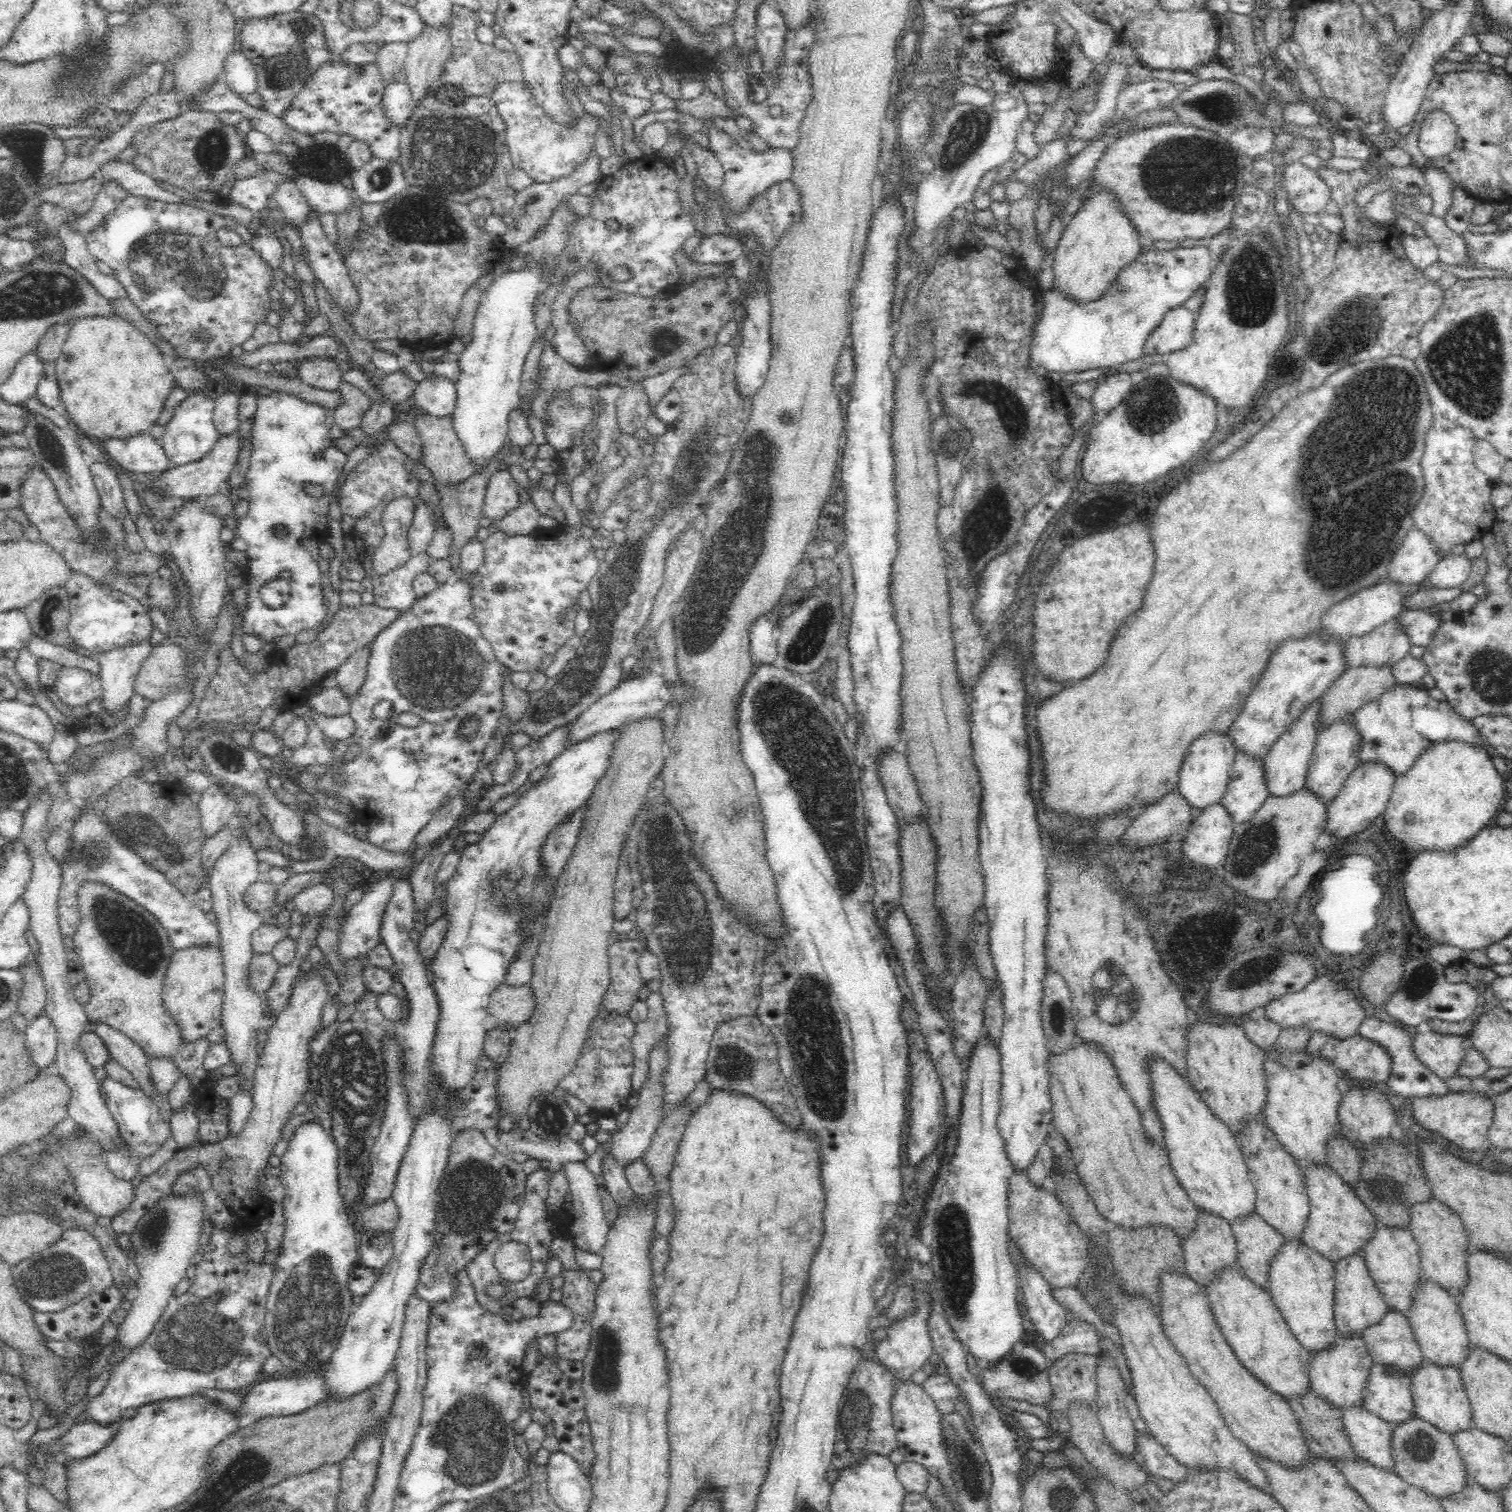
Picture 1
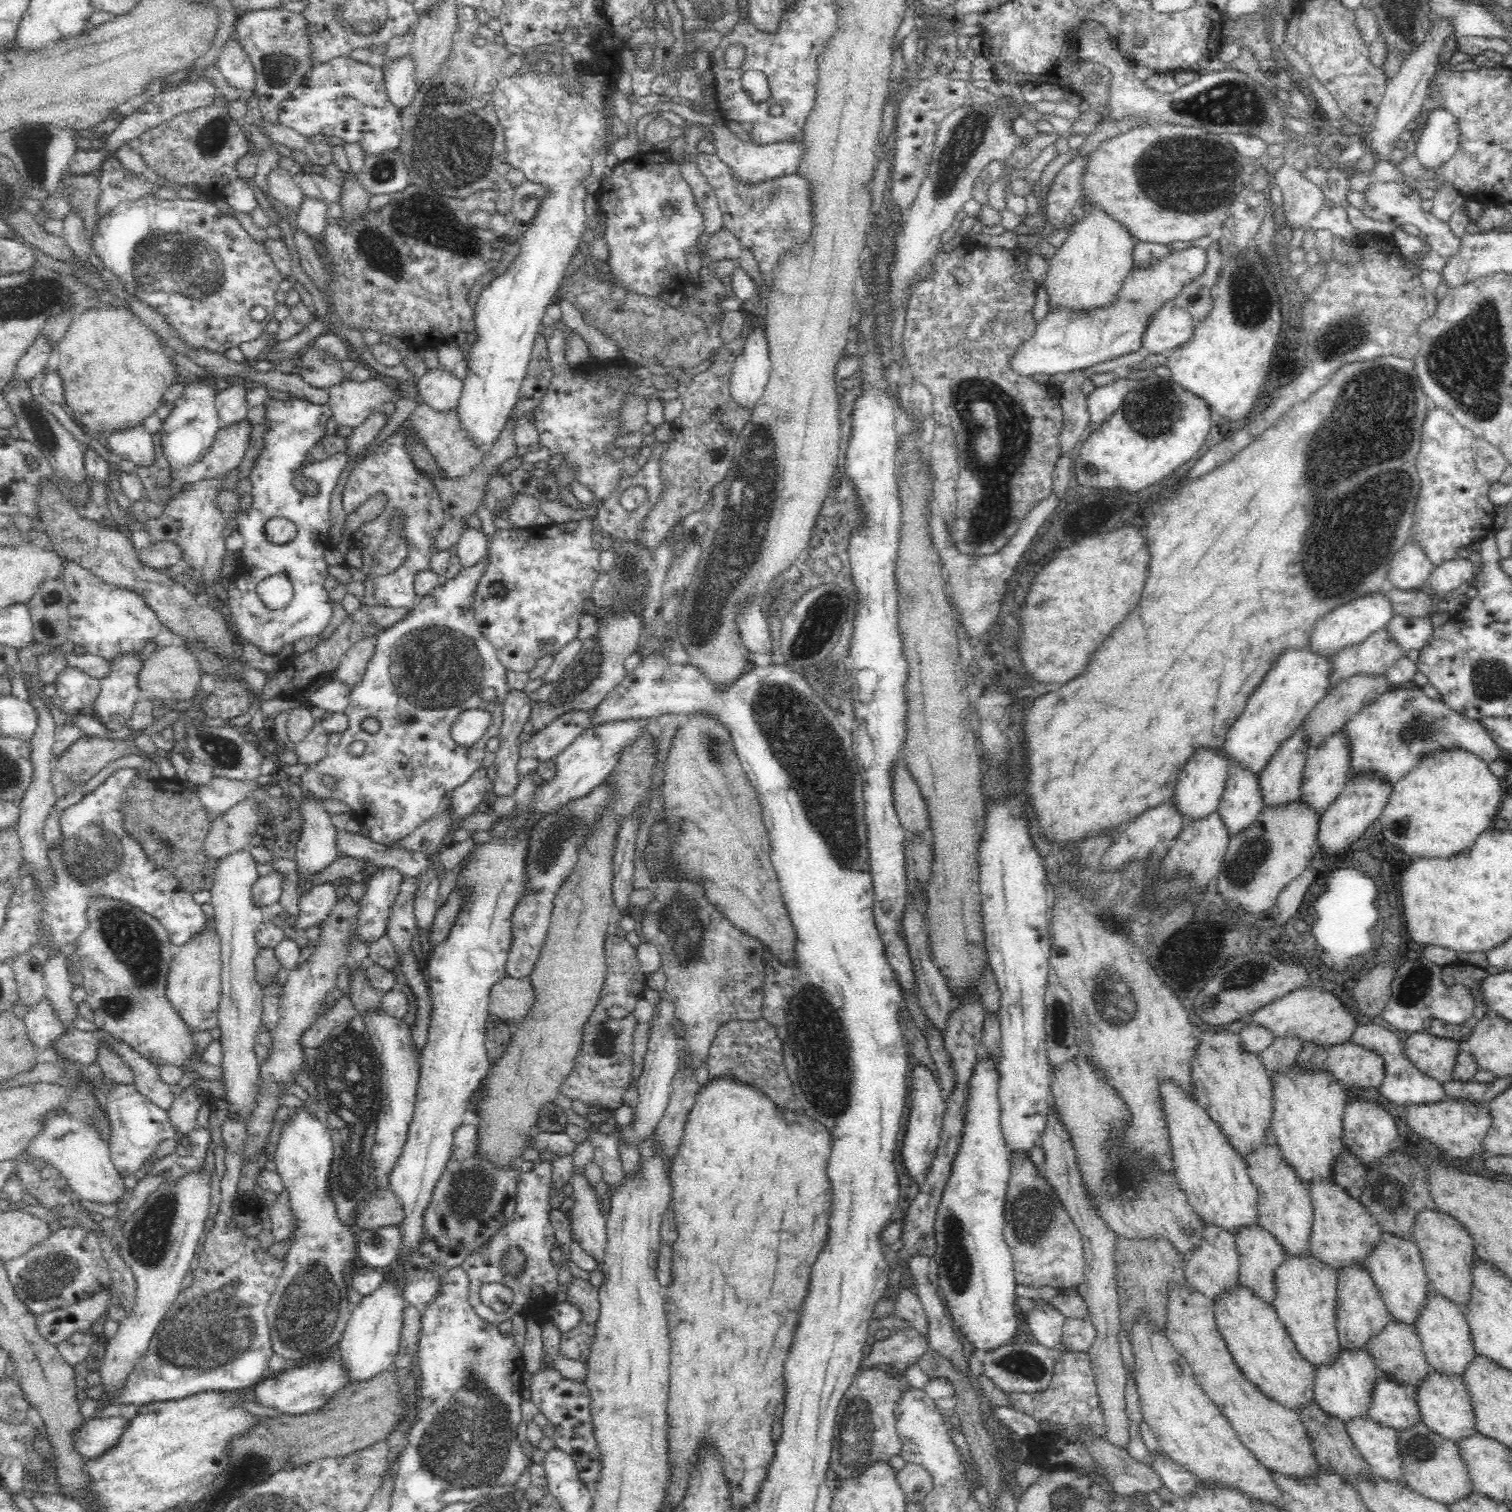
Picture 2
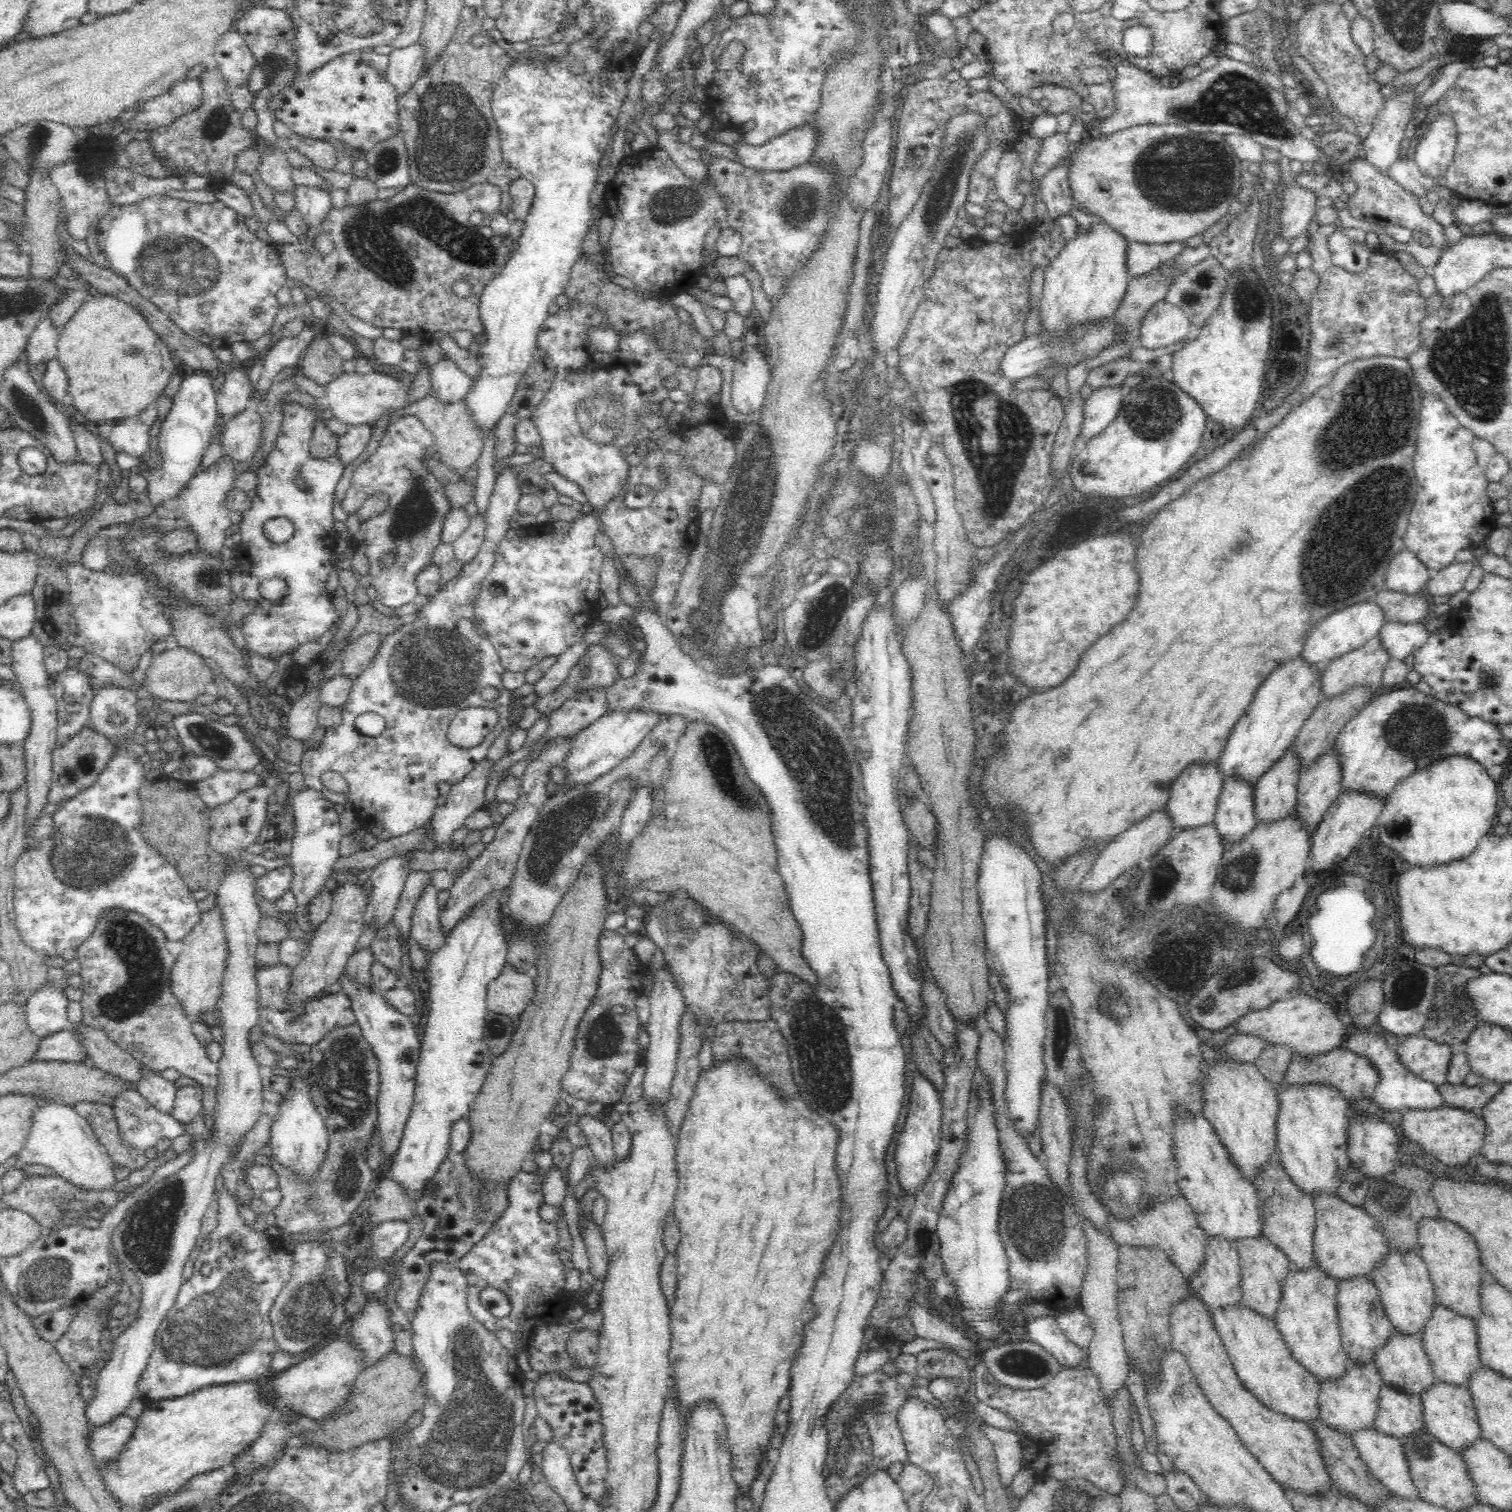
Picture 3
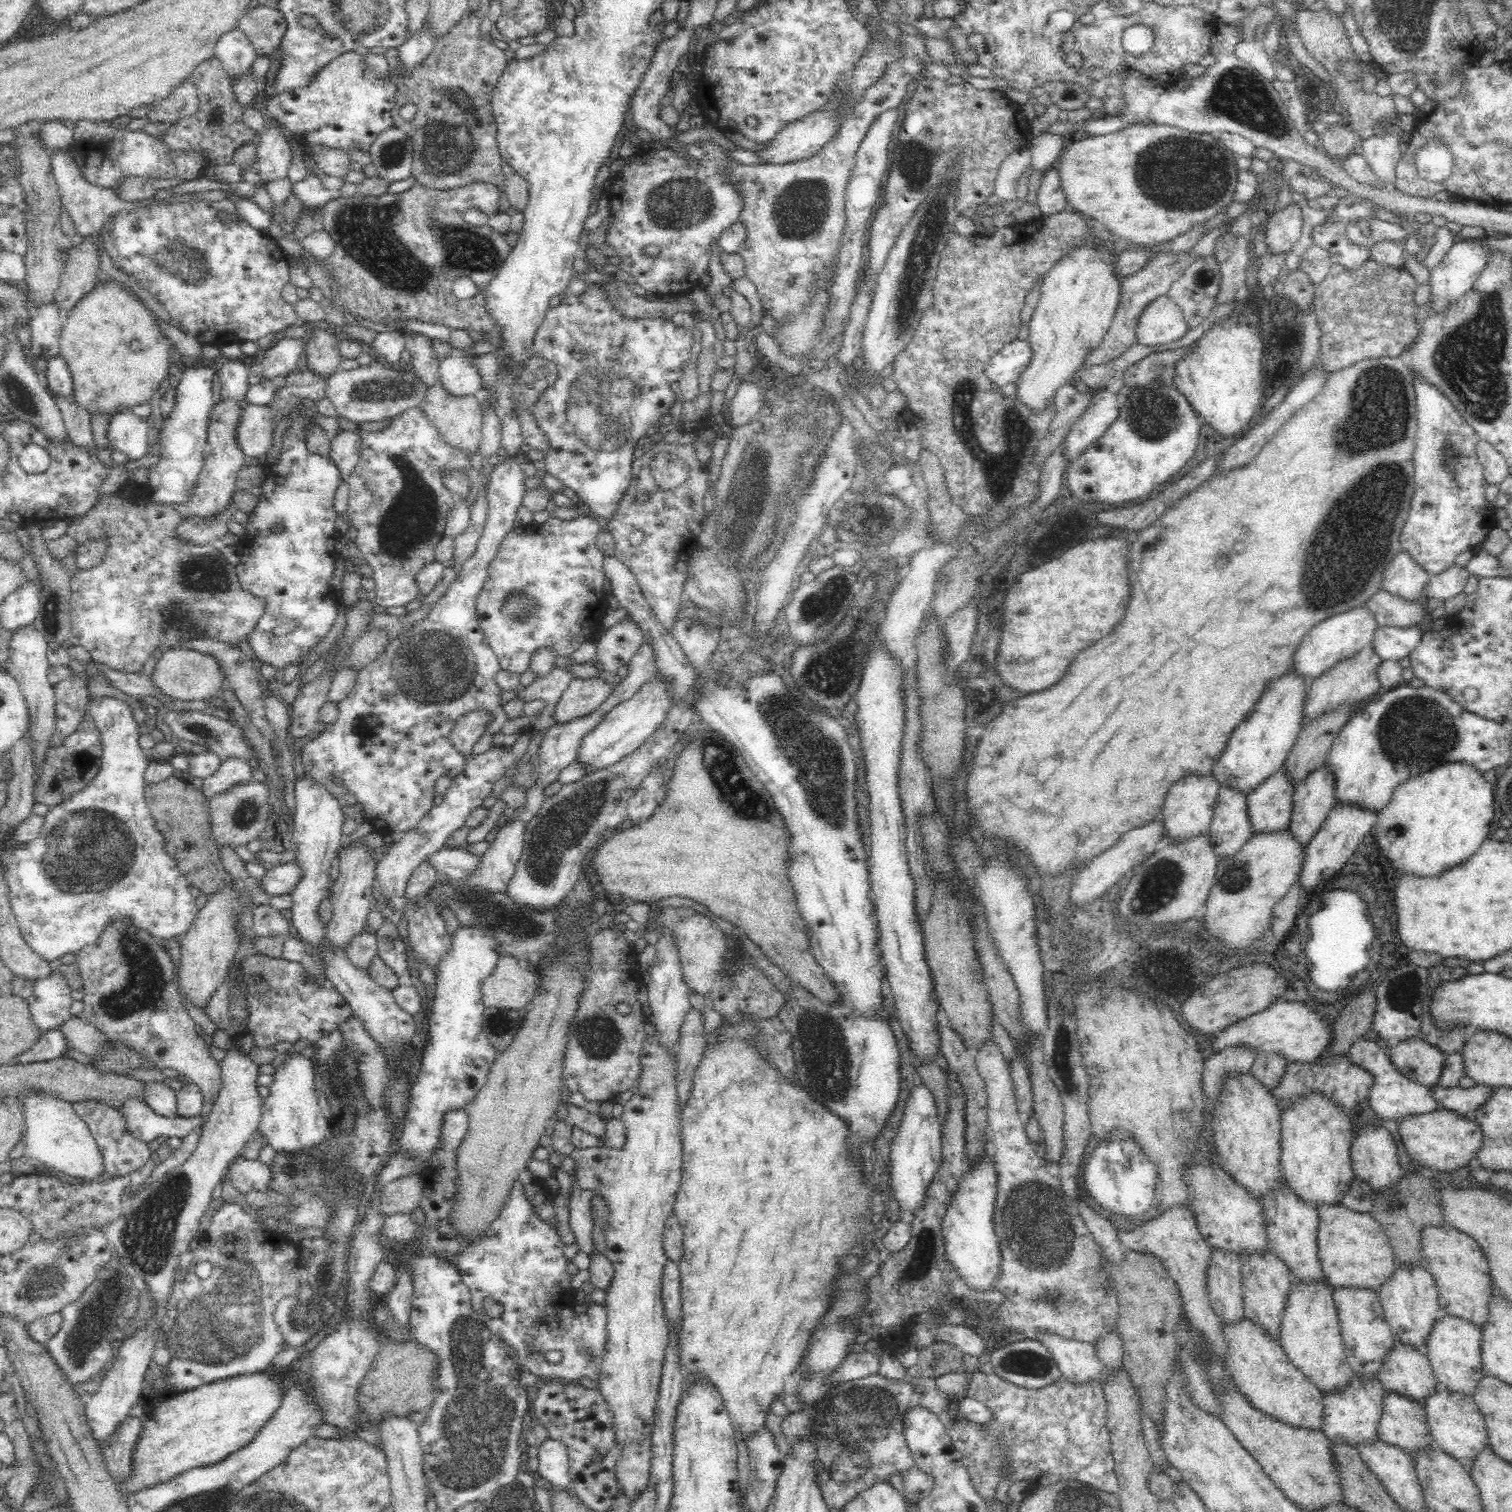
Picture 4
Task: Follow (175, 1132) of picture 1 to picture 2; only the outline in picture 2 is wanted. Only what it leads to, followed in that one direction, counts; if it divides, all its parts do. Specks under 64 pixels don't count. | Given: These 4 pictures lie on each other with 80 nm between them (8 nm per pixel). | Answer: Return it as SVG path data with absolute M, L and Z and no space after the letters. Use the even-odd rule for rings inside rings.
M194 1085L184 1088L178 1096L175 1096L172 1106L167 1110L177 1134L176 1139L184 1138L190 1132L199 1129L196 1113L202 1105L202 1092L203 1090Z

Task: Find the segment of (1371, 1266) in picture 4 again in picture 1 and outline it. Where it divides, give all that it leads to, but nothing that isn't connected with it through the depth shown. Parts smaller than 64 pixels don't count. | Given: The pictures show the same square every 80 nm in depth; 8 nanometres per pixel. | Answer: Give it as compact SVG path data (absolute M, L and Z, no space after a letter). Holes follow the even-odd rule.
M1308 1159L1302 1162L1300 1167L1309 1208L1300 1239L1304 1244L1318 1249L1332 1262L1338 1260L1338 1257L1361 1252L1362 1245L1378 1223L1374 1213L1357 1196L1353 1186L1328 1163L1316 1163Z

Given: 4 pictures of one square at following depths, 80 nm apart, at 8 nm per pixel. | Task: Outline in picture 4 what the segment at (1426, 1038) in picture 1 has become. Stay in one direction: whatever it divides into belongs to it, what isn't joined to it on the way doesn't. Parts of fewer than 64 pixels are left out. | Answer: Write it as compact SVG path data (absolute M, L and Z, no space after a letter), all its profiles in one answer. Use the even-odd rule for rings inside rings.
M1414 1036L1392 1042L1388 1049L1394 1065L1406 1077L1420 1084L1438 1085L1447 1056L1440 1047Z

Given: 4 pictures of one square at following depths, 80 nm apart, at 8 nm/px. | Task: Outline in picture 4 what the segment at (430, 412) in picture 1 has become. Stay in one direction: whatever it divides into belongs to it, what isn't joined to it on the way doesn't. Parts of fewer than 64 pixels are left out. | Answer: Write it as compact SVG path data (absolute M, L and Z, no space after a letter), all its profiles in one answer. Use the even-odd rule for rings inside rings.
M456 348L444 360L439 359L438 380L448 396L477 395L482 386L481 378L465 358L468 353L474 353L474 349L464 351Z

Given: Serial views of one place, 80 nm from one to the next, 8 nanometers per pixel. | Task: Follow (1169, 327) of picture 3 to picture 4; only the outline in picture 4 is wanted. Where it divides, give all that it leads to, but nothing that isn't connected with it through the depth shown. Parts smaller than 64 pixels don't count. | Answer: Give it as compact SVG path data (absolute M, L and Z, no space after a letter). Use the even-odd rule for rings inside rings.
M1164 294L1142 312L1136 330L1137 342L1158 346L1180 340L1189 329L1180 307Z

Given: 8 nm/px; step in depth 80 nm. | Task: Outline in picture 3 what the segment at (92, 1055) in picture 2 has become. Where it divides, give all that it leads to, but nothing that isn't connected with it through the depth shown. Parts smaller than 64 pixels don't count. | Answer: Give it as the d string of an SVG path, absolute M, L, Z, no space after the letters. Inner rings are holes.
M68 1027L48 1038L40 1039L36 1061L61 1061L83 1065L84 1060L89 1058L84 1037L74 1027Z

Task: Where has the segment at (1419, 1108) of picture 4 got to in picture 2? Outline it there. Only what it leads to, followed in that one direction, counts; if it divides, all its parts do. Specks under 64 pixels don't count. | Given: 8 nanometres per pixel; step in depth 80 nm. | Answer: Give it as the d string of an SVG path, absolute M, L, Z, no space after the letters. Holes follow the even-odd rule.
M1369 1022L1357 1026L1351 1039L1354 1043L1362 1044L1365 1048L1376 1050L1384 1058L1386 1074L1381 1086L1377 1089L1388 1102L1404 1107L1411 1103L1433 1103L1434 1101L1446 1099L1446 1091L1442 1082L1420 1071L1406 1055L1404 1044L1406 1035L1403 1032L1388 1030L1388 1028L1380 1026L1380 1024L1376 1024L1376 1022Z

